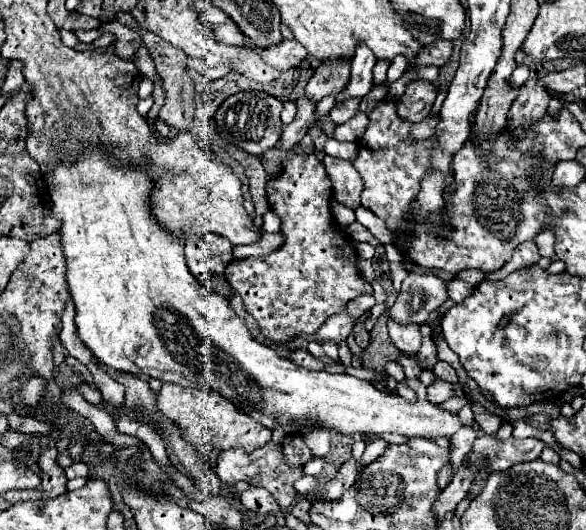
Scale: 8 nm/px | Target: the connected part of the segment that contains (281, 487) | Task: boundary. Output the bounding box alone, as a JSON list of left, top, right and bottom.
[210,443,302,509]

